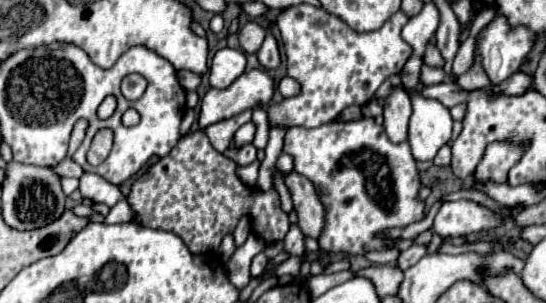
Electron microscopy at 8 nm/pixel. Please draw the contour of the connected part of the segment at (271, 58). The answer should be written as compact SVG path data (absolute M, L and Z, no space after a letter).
M267 34L263 46L257 52L257 58L259 58L261 66L267 70L275 70L279 66L279 50L277 50L277 42L275 42L273 34Z

